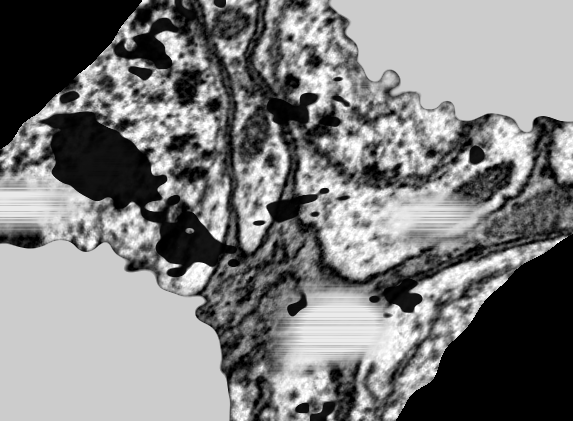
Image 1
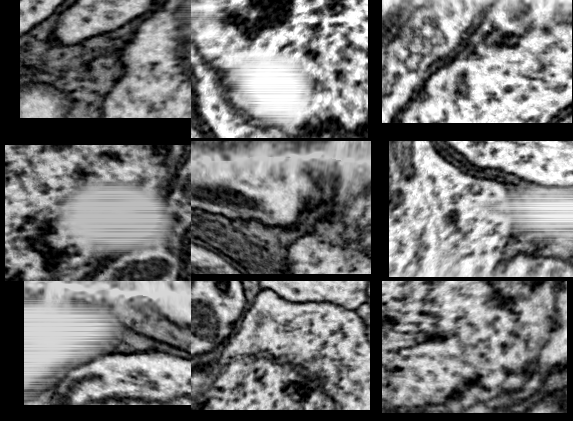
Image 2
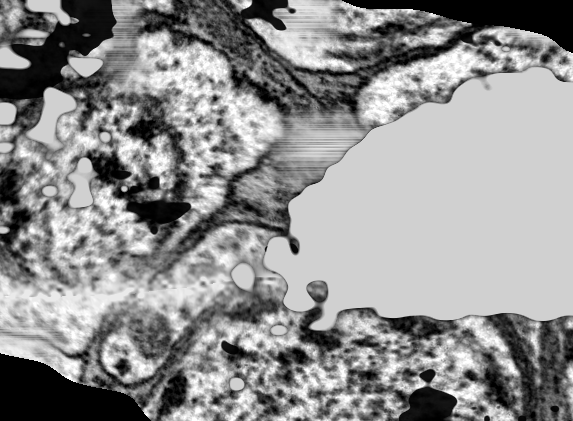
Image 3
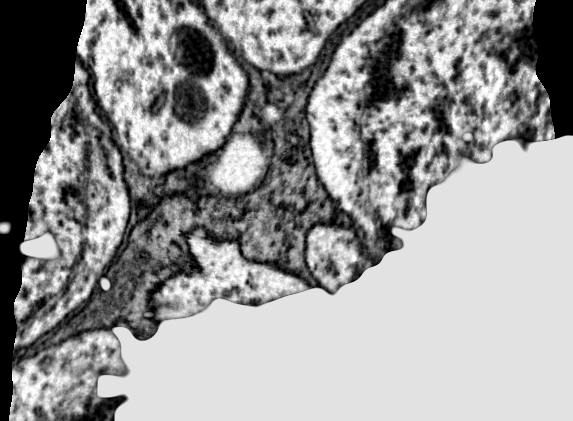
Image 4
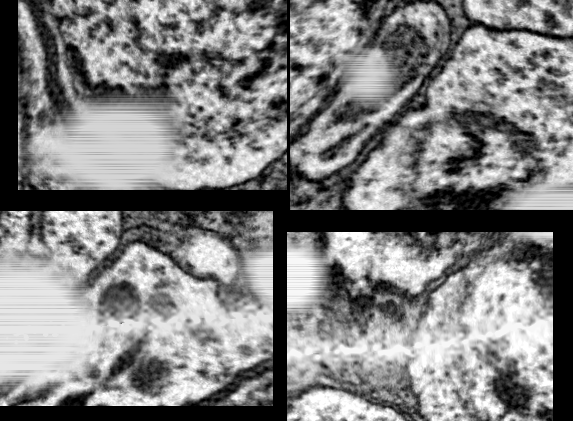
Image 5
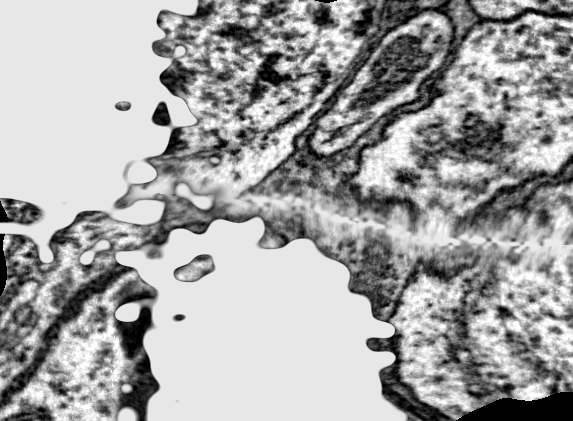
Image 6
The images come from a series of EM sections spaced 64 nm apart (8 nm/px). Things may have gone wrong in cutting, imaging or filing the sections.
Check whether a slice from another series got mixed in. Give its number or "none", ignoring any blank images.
none

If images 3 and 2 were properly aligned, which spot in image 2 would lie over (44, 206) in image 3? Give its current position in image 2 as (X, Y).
(478, 286)

